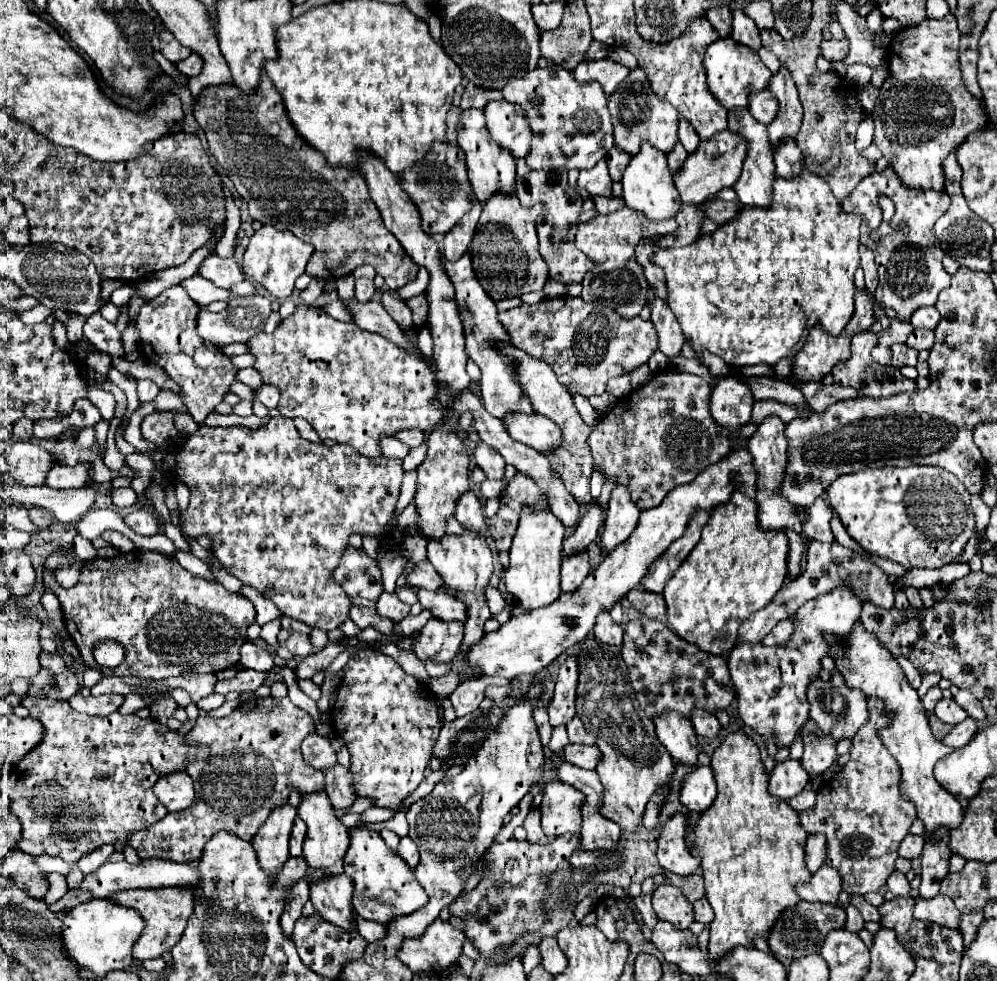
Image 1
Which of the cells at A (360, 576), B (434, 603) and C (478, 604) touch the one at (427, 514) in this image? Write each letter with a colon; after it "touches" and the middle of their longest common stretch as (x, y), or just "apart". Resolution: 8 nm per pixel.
A: apart
B: apart
C: touches (436, 539)

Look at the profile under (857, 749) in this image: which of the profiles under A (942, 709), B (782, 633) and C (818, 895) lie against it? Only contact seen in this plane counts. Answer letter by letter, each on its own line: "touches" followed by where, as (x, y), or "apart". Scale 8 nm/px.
A: apart
B: apart
C: touches (833, 867)

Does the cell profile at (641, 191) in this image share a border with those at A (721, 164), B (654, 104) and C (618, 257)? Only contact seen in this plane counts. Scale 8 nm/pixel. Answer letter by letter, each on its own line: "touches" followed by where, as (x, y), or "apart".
A: touches (677, 189)
B: touches (652, 146)
C: touches (638, 211)

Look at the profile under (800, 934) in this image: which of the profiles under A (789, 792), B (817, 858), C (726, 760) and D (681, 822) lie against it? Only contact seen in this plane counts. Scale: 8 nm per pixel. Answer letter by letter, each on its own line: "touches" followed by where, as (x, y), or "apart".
A: apart
B: apart
C: touches (779, 918)
D: apart

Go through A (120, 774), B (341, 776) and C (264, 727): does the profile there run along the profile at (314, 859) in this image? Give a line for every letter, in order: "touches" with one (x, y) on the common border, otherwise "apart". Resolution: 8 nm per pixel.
A: apart
B: touches (329, 800)
C: touches (313, 792)

